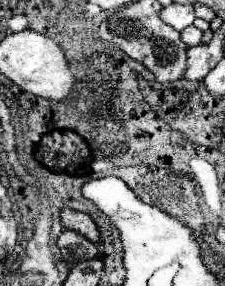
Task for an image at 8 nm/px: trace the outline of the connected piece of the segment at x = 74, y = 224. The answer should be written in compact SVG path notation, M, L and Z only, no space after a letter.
M62 208L60 210L60 224L66 230L74 230L74 232L82 234L90 242L98 242L98 228L94 226L94 222L88 214L76 212L72 208Z

